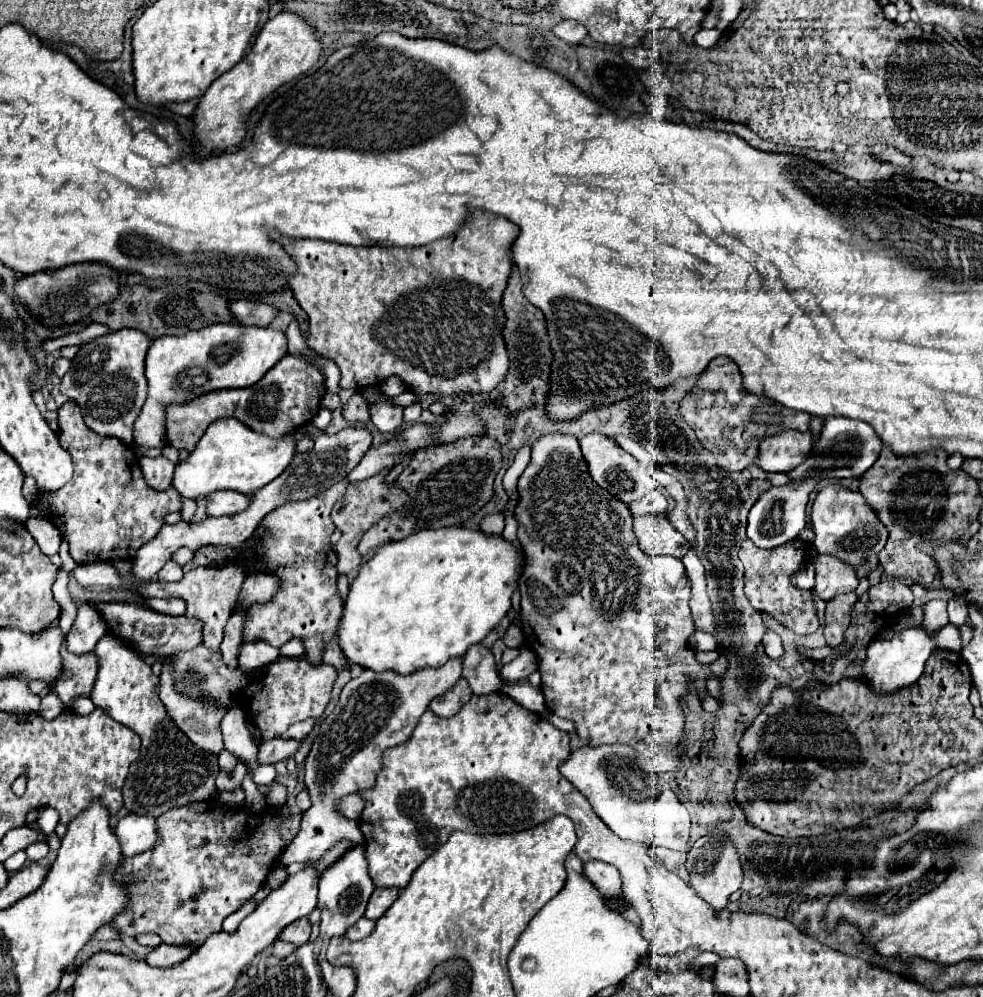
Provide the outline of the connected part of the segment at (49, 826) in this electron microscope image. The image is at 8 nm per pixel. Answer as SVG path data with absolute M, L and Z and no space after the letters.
M40 809L38 811L38 827L42 829L42 833L50 835L54 831L54 823L58 823L58 811L56 809Z

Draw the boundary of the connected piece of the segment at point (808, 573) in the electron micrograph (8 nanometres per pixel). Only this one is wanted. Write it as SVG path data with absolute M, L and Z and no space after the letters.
M804 565L804 567L798 569L798 573L794 573L794 577L792 577L794 587L804 589L804 591L812 589L812 587L814 587L814 575L816 575L814 569L808 569L808 565Z

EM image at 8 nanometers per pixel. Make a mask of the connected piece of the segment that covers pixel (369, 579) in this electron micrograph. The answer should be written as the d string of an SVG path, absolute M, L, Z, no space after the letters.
M454 527L454 529L426 529L426 531L418 531L412 533L410 537L402 539L402 541L390 541L384 547L378 549L378 553L366 561L358 573L358 577L354 579L354 583L350 585L348 591L348 599L344 605L344 613L342 613L342 627L338 633L338 641L340 641L340 649L344 653L344 657L350 663L358 663L364 665L372 671L384 671L384 669L392 669L396 673L408 675L420 667L440 667L444 665L448 659L452 657L462 657L466 653L466 649L470 645L476 645L480 641L486 639L486 635L500 623L500 619L510 611L512 607L512 595L516 591L520 573L524 569L524 555L520 545L506 541L504 537L486 537L484 531L480 529L468 529L468 527Z

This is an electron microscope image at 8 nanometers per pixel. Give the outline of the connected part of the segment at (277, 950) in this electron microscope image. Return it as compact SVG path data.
M276 941L274 947L272 947L272 955L280 957L280 959L288 957L288 955L294 953L294 951L296 951L296 945L290 945L290 943L286 943L286 941Z

